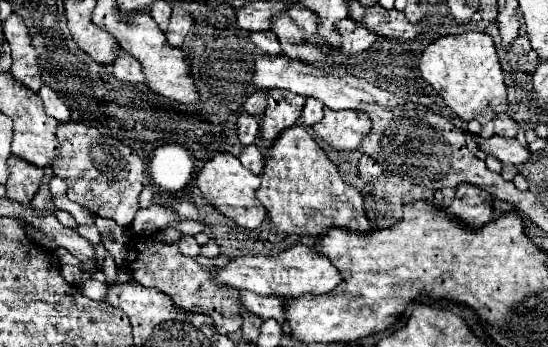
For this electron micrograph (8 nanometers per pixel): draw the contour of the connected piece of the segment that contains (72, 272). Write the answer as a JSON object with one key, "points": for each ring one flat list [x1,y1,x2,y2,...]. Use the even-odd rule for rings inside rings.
{"points":[[64,265,64,269,62,269,62,277,68,281,68,283,72,283,72,285,80,285,82,283,82,269,80,267,74,267,74,265]]}

